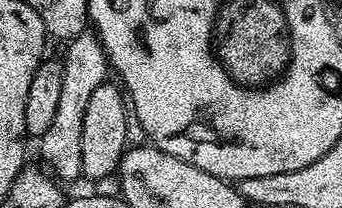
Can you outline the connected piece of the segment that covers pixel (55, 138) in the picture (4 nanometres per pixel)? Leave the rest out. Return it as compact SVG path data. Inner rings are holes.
M83 33L66 46L69 47L63 55L63 89L59 95L59 105L51 128L47 128L47 132L43 132L39 139L42 158L40 161L44 169L62 183L73 182L82 177L83 116L87 112L87 103L95 93L95 88L103 85L111 74L109 58L105 55L103 44L98 40L96 33Z

